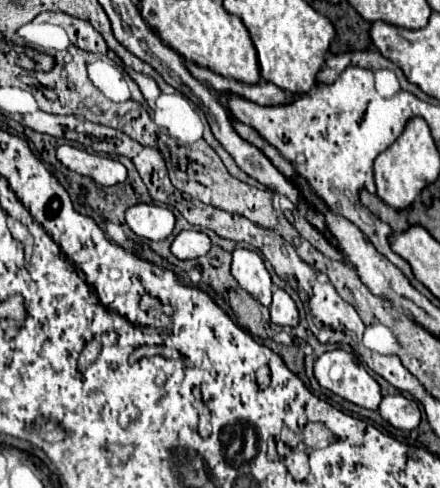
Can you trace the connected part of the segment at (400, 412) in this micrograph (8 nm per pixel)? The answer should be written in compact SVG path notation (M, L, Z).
M386 395L378 407L382 419L386 419L392 427L412 431L420 425L420 409L414 401L402 395Z

